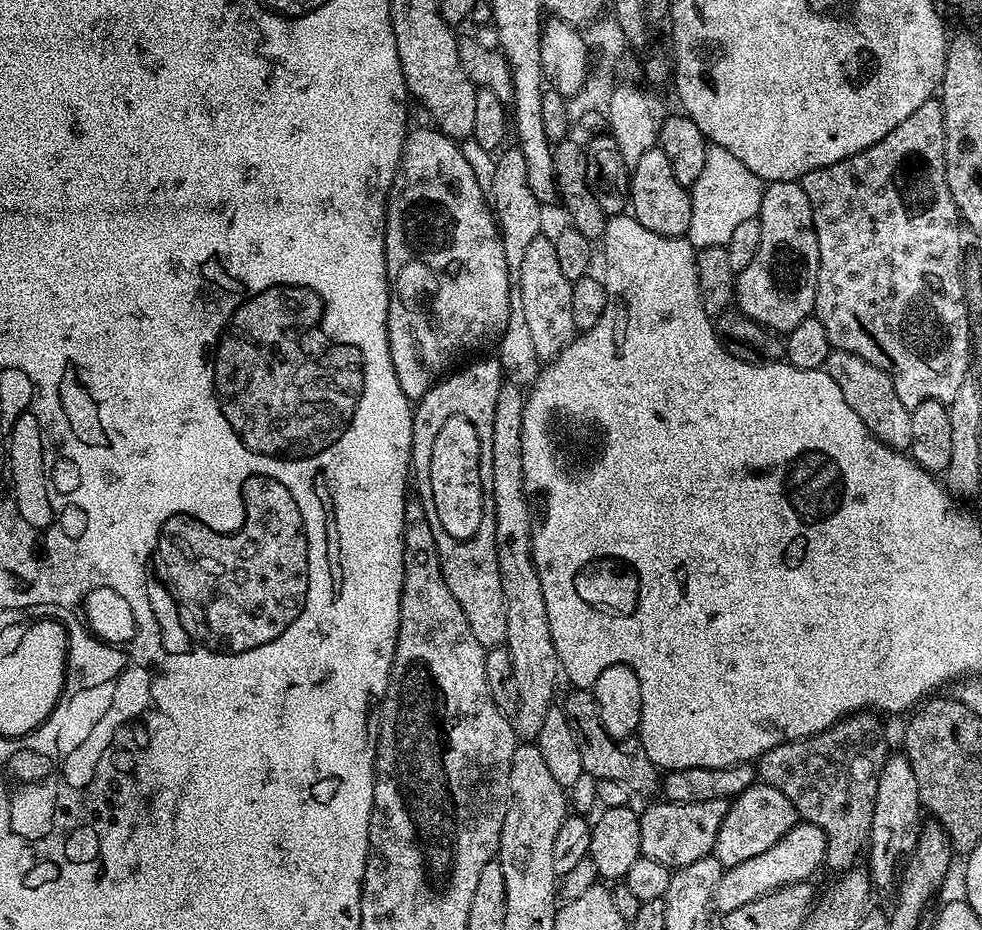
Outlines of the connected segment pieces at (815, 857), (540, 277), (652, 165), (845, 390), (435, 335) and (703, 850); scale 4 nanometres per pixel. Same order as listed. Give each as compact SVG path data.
M797 822L770 850L757 854L747 862L738 862L738 866L727 869L724 877L712 895L712 908L723 914L730 910L738 910L738 906L746 906L746 902L754 902L754 898L762 898L782 886L802 884L811 881L812 875L825 863L824 855L828 839L818 826L807 822Z
M536 236L523 255L518 293L537 358L541 362L550 362L574 339L578 330L574 326L574 314L570 310L572 281L566 278L566 274L562 274L558 266L555 239L548 237L547 240L545 236Z
M658 146L646 150L646 154L642 154L642 158L638 158L638 162L631 165L628 194L630 197L630 212L634 217L635 223L646 226L646 230L654 234L687 237L690 230L692 197L689 189L682 187L678 182L678 178L674 178L674 170L670 167L670 158L666 158L666 154Z
M833 348L826 358L823 370L838 382L838 390L842 390L842 398L858 418L866 426L866 430L874 438L878 438L886 446L897 450L907 450L910 446L911 411L902 406L898 399L898 390L894 390L894 382L886 370L874 366L874 362L866 362L866 358L858 358L858 354L850 354L841 348Z
M413 127L404 140L404 149L392 189L388 191L388 209L384 219L384 253L386 254L386 270L388 271L388 341L390 342L390 358L394 362L394 374L398 374L398 386L402 386L402 394L413 402L420 399L432 389L433 384L441 379L453 367L455 360L463 358L467 352L480 348L483 344L495 345L503 336L511 314L511 296L514 293L508 282L506 255L503 254L503 242L500 229L489 197L478 186L478 178L474 170L470 170L470 162L462 154L460 144L442 134L439 128Z
M710 798L710 802L659 803L640 812L640 855L654 858L654 862L662 862L662 866L673 870L685 868L698 858L712 855L712 847L718 838L718 826L722 826L722 818L726 818L729 801Z

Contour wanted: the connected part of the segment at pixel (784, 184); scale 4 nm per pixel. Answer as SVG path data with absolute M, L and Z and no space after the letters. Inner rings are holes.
M774 180L765 187L760 207L760 245L754 262L736 277L735 303L754 322L787 334L813 315L818 290L818 238L812 228L812 207L803 183Z

